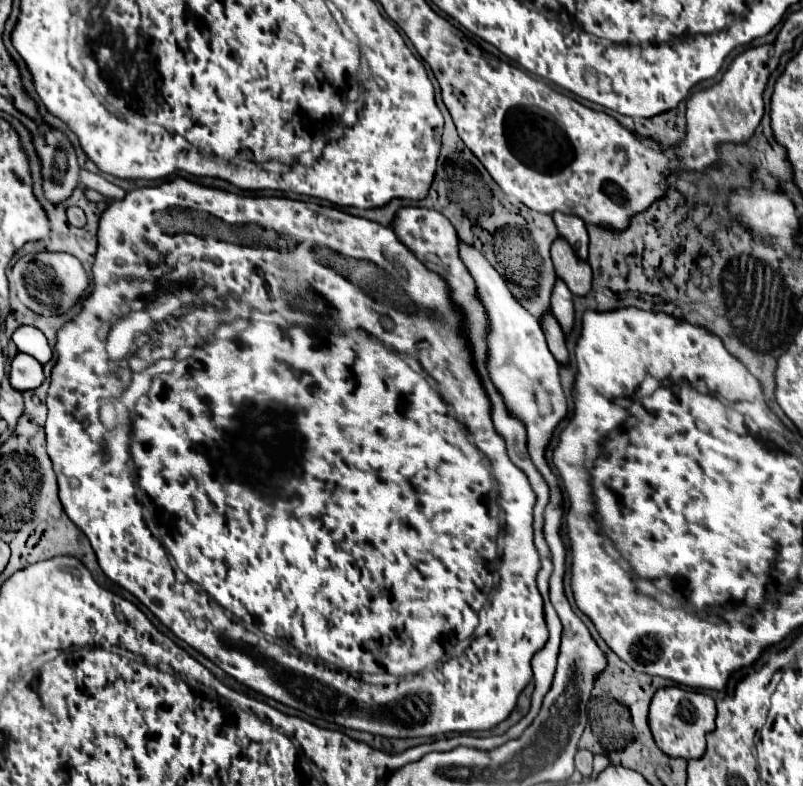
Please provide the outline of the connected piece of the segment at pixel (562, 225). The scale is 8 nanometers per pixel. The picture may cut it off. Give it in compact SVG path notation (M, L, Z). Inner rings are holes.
M553 213L553 221L557 225L559 237L565 239L573 247L579 259L587 261L589 237L587 237L585 223L581 223L581 219L577 219L575 215L565 215L565 213Z

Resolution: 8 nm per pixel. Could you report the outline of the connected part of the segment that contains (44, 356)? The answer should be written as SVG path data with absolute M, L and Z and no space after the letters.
M21 325L13 333L13 341L21 353L33 355L43 365L51 359L51 347L47 343L47 337L33 325Z

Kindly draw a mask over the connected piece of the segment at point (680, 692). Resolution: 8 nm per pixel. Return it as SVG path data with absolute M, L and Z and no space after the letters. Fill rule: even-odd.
M663 687L653 695L649 711L649 727L655 743L669 757L693 759L705 753L705 735L715 727L715 701L703 691L681 687Z

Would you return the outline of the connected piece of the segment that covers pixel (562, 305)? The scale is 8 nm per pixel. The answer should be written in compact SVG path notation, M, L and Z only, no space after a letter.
M557 279L555 289L553 289L551 311L553 311L553 317L557 319L557 323L561 325L563 333L569 335L573 331L573 321L575 321L575 315L573 315L573 295L571 295L571 291L567 289L567 285L561 279Z

